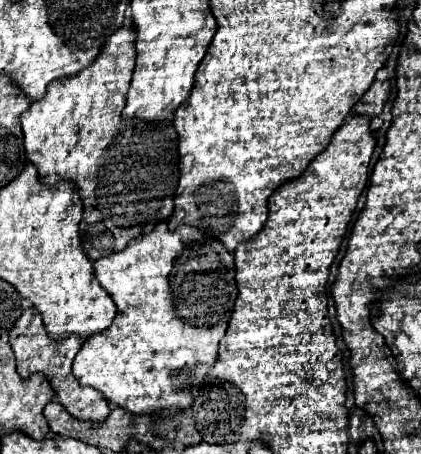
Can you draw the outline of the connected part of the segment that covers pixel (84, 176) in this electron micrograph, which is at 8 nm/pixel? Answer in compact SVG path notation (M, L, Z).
M121 29L119 33L115 33L115 37L111 37L111 41L107 41L107 45L103 47L103 53L95 59L95 65L91 65L91 69L83 69L83 73L77 73L75 77L69 77L67 81L53 81L49 87L47 87L47 95L37 101L37 103L31 103L31 107L27 109L27 113L23 113L21 117L21 129L23 129L23 135L25 135L25 153L27 153L27 159L29 163L33 163L39 171L39 181L47 187L53 187L61 181L65 181L65 177L73 177L73 181L77 183L79 187L79 195L83 197L83 203L85 203L85 211L83 211L83 221L87 221L87 227L95 227L95 235L97 231L105 237L111 237L111 241L117 243L111 245L115 249L123 249L123 245L127 245L131 239L137 239L141 235L147 235L151 233L151 229L159 223L159 221L165 221L171 217L173 213L173 197L175 197L175 189L177 189L177 181L179 181L179 157L177 157L177 137L175 137L175 129L173 129L173 117L169 117L167 121L159 123L159 125L147 125L147 121L127 121L121 117L121 111L125 107L125 91L129 89L129 81L131 81L131 67L135 65L135 33L131 29Z

